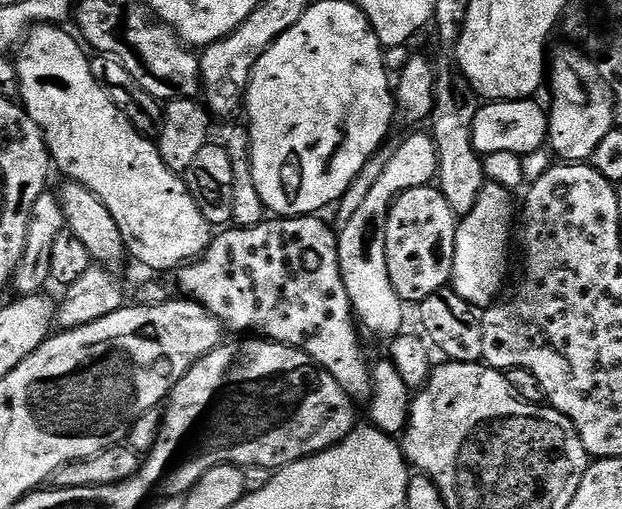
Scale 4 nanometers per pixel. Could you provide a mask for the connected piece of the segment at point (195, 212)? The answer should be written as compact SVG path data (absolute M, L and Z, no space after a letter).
M35 25L27 32L21 42L20 48L17 50L17 53L19 52L18 57L16 56L18 91L21 104L24 106L26 114L38 124L38 130L40 130L42 137L46 141L46 150L49 151L51 162L56 166L57 172L59 169L64 175L63 178L88 187L88 191L92 191L92 195L96 195L96 199L100 199L100 203L104 203L104 207L108 207L108 211L112 211L112 219L116 219L116 227L120 227L120 235L126 244L127 254L131 258L135 257L140 264L147 265L150 269L177 270L179 267L201 257L202 252L210 246L212 226L206 222L204 215L200 215L200 207L196 207L196 199L192 199L185 180L179 174L172 172L162 162L162 156L158 153L157 144L147 134L139 133L134 124L120 111L120 107L116 107L116 103L112 103L112 99L100 87L100 83L96 83L96 79L90 74L90 57L87 50L80 44L79 38L73 32L71 32L72 34L65 33L64 30L65 28L57 25Z

